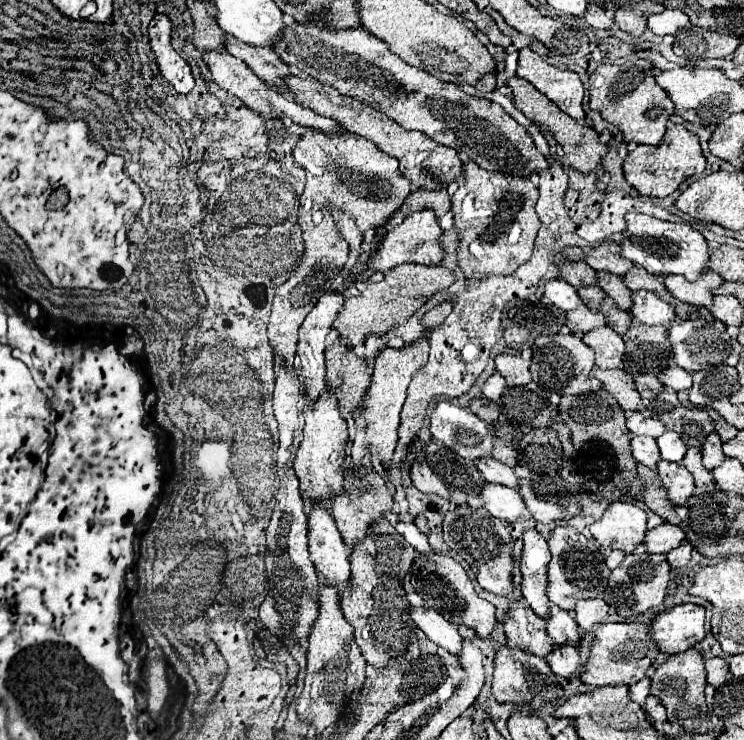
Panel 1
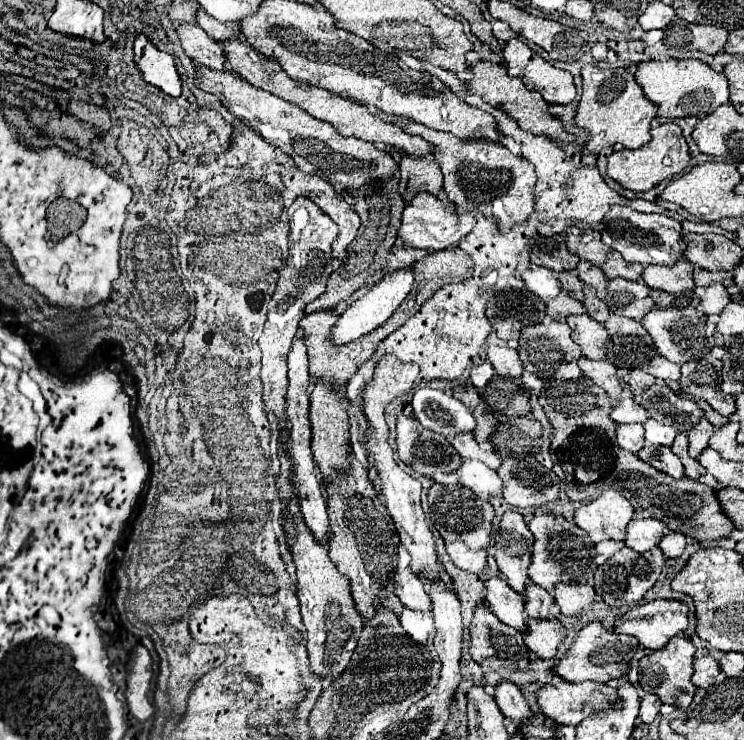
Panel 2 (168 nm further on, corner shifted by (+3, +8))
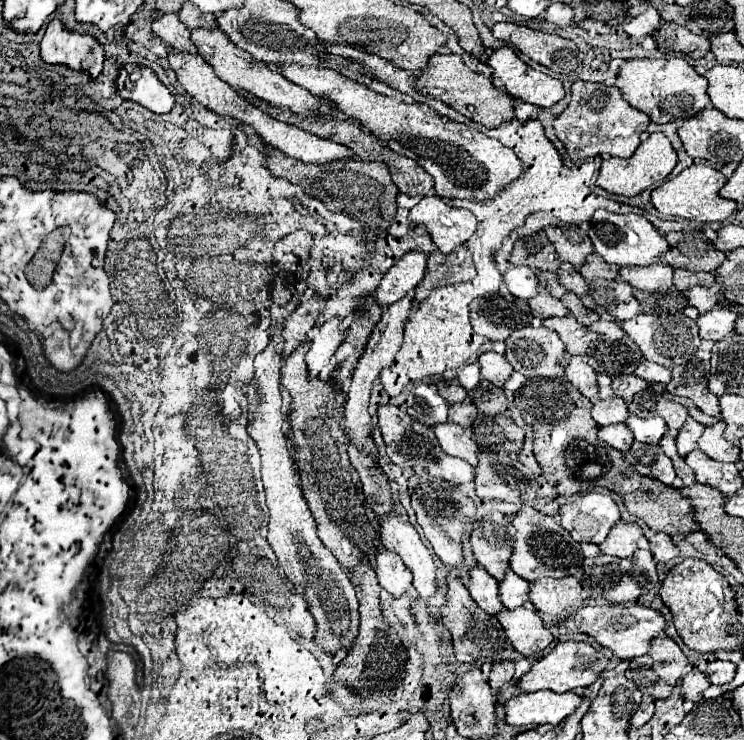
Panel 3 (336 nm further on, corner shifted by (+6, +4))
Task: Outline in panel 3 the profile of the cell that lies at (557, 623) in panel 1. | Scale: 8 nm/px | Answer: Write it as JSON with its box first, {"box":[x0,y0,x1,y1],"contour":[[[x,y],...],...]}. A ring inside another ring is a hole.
{"box":[500,570,530,610],"contour":[[[512,570],[506,572],[504,582],[500,582],[500,598],[508,610],[516,610],[522,606],[528,606],[530,600],[530,582],[522,580],[518,574]]]}

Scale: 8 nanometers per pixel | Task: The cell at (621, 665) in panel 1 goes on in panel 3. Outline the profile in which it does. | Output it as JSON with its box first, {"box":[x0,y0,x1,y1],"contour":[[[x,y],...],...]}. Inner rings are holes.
{"box":[518,640,608,692],"contour":[[[566,640],[556,644],[544,658],[540,658],[528,674],[524,674],[518,682],[518,686],[526,692],[536,692],[536,690],[552,690],[552,692],[568,692],[576,688],[586,688],[592,686],[604,672],[608,664],[608,658],[604,650],[598,650],[590,646],[588,642],[574,642]]]}

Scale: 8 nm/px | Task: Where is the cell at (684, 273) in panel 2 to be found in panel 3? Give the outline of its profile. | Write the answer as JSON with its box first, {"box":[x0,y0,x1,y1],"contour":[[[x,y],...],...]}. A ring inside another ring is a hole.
{"box":[620,262,674,292],"contour":[[[656,262],[652,266],[624,266],[620,268],[620,276],[634,288],[638,290],[648,290],[648,292],[666,292],[674,284],[674,268],[668,264]]]}

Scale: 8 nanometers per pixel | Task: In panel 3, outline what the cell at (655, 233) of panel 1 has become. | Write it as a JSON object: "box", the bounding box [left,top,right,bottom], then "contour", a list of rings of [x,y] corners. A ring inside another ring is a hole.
{"box":[590,210,668,266],"contour":[[[596,210],[590,220],[590,240],[594,250],[608,262],[618,266],[646,266],[660,260],[660,254],[666,252],[668,244],[656,226],[638,214],[614,214],[608,210]]]}

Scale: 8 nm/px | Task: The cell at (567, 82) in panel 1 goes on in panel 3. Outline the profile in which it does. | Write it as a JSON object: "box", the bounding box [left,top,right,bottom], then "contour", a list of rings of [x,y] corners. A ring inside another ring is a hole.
{"box":[488,46,564,108],"contour":[[[508,46],[494,50],[488,64],[494,68],[492,78],[500,80],[514,98],[542,108],[550,108],[564,98],[564,86],[560,80],[526,66]]]}

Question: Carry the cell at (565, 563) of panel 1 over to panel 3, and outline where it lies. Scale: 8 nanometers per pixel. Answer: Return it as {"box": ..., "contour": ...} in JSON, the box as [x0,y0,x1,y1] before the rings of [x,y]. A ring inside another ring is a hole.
{"box":[510,506,582,582],"contour":[[[522,506],[520,512],[512,520],[516,528],[516,542],[514,542],[514,552],[510,556],[510,568],[524,580],[532,582],[542,576],[550,578],[564,578],[582,568],[582,546],[572,540],[572,536],[550,516],[532,510],[532,506]]]}

